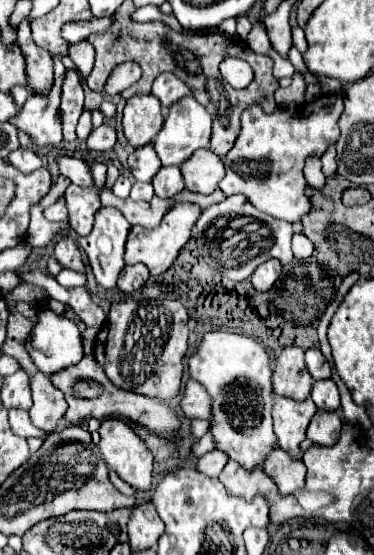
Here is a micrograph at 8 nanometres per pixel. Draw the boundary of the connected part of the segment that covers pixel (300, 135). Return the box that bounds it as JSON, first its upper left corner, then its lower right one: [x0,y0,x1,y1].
[219,94,343,222]

